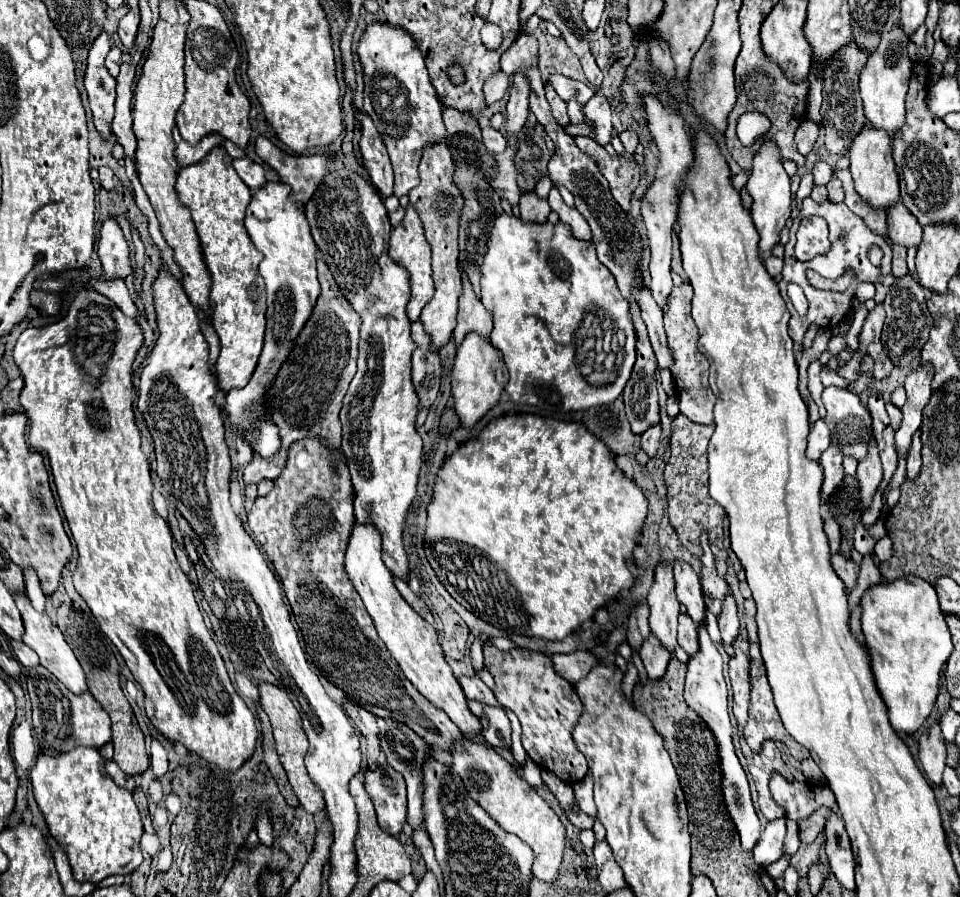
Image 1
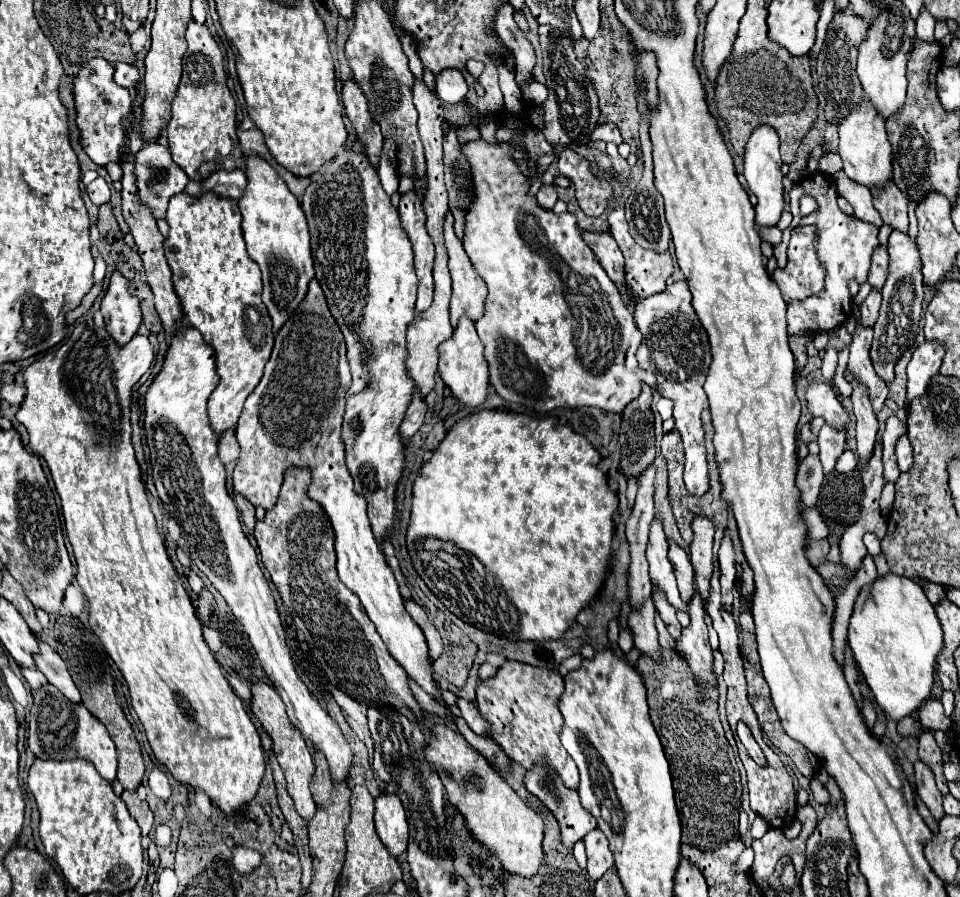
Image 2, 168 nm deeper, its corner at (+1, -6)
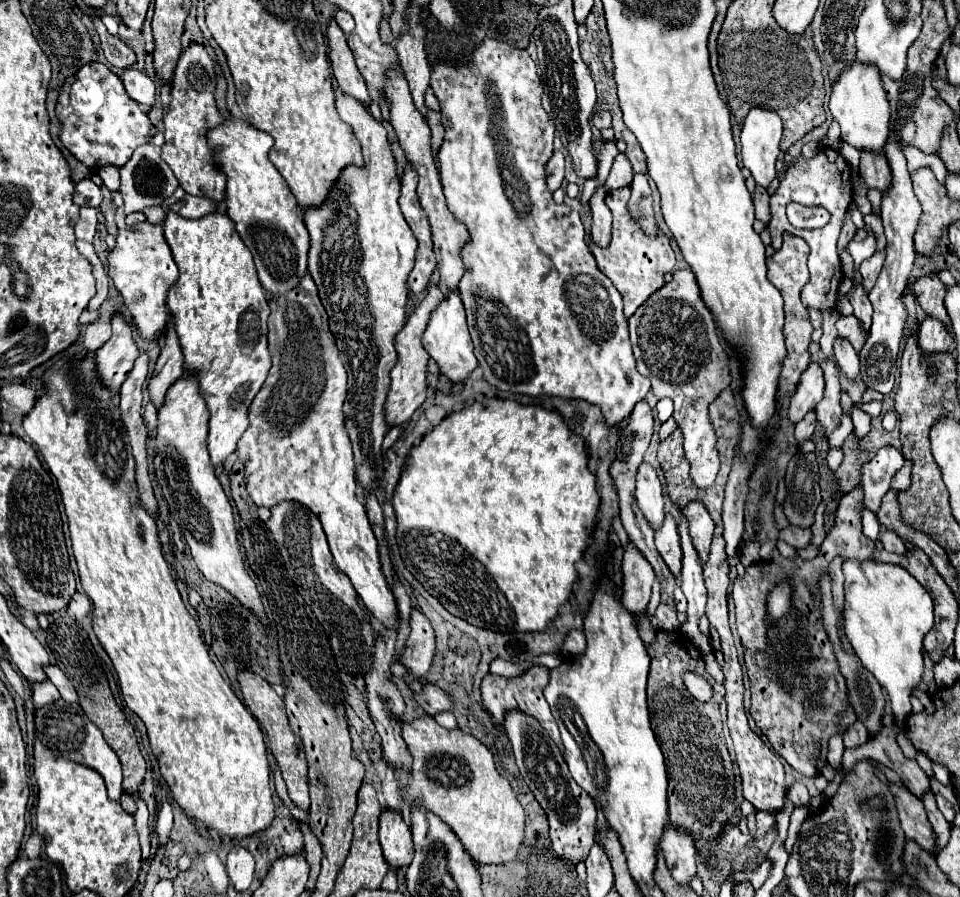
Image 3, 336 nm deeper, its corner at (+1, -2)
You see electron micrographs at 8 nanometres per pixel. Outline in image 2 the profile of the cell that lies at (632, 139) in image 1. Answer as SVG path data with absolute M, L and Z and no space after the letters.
M602 124L602 126L598 126L598 128L592 132L590 140L604 140L604 142L614 142L616 146L620 146L620 144L624 142L624 140L622 140L622 136L620 136L620 132L618 132L618 128L616 128L614 124Z

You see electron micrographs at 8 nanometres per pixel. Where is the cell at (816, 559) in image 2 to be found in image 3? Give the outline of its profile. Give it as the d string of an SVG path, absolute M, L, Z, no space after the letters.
M786 526L780 530L780 540L790 544L792 548L806 548L810 544L810 538L812 538L812 532L802 530L798 526Z

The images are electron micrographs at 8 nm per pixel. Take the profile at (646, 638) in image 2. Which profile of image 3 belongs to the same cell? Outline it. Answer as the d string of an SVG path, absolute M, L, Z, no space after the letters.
M628 542L624 546L624 556L622 556L622 588L624 588L624 606L630 612L644 612L648 602L650 602L650 590L654 584L654 570L650 562L642 556L642 552Z

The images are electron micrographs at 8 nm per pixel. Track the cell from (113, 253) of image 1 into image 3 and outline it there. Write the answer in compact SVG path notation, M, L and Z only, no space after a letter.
M116 314L112 318L112 338L96 350L96 376L100 376L100 382L112 392L112 396L120 392L122 382L134 368L136 356L138 348L134 344L134 330L120 314Z

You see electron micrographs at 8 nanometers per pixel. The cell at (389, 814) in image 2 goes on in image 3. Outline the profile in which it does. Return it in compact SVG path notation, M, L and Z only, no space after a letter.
M384 810L380 816L380 844L384 860L392 868L404 868L412 862L412 834L402 816L394 810Z

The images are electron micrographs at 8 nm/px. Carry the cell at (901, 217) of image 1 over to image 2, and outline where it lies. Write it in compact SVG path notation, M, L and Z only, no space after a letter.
M888 182L882 190L872 190L874 196L874 208L880 212L884 224L908 232L908 200L906 196L896 188L894 182Z

